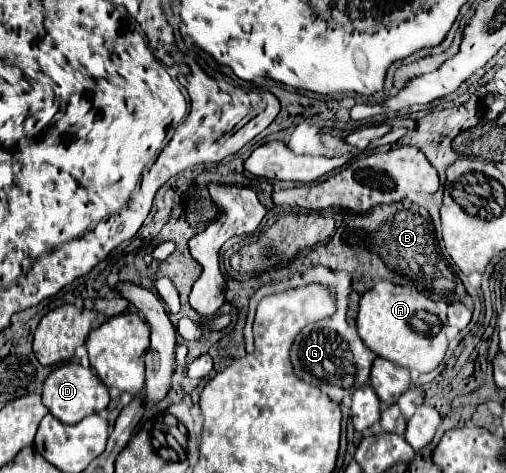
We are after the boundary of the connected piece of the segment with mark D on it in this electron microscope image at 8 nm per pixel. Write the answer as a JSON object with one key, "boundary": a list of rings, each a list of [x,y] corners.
{"boundary":[[[69,361],[69,363],[63,363],[57,369],[53,369],[49,373],[49,377],[45,379],[43,405],[59,421],[63,421],[67,425],[75,425],[81,419],[85,419],[85,417],[89,417],[93,413],[101,413],[103,409],[107,409],[107,405],[109,405],[109,391],[99,381],[99,377],[95,375],[93,369],[87,369],[87,367],[79,365],[79,363]]]}

